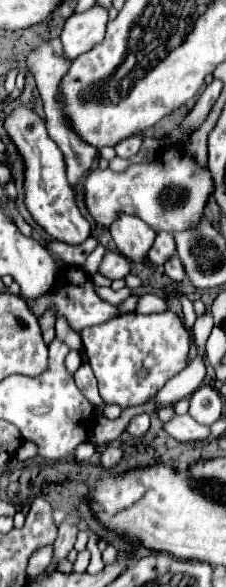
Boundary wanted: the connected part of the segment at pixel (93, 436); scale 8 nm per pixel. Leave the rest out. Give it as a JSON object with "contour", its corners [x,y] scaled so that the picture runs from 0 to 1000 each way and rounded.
{"contour":[[[655,683],[633,690],[549,697],[540,707],[531,707],[522,714],[442,710],[442,714],[425,714],[425,717],[407,721],[407,731],[398,731],[389,748],[398,748],[416,758],[434,758],[434,755],[496,755],[496,751],[513,751],[513,748],[549,738],[566,717],[575,717],[593,707],[642,702],[664,707],[673,705],[673,700],[686,700],[690,697],[695,690],[673,683]]]}

